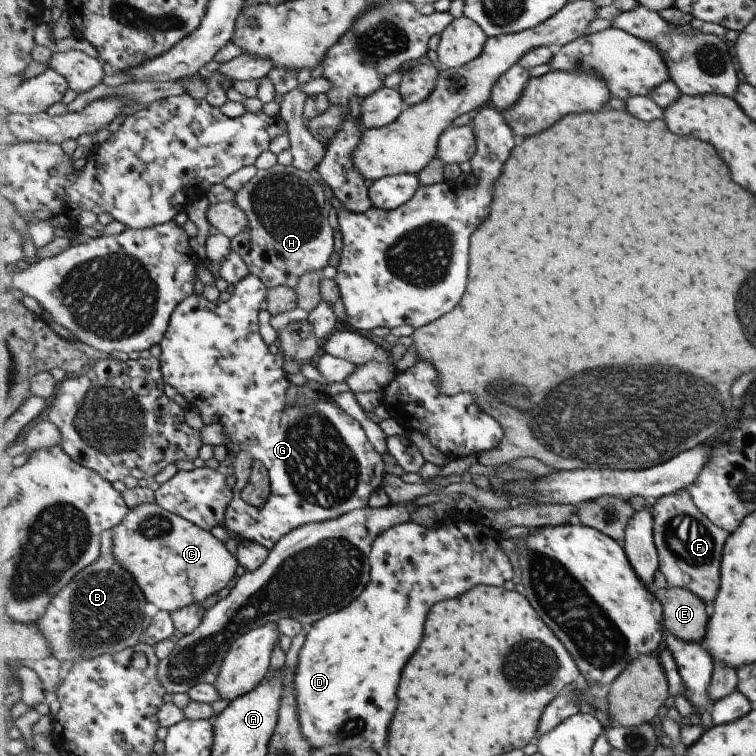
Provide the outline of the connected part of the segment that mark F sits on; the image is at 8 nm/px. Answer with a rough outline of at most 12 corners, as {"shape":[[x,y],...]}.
{"shape":[[683,489],[652,502],[660,572],[705,602],[729,532]]}

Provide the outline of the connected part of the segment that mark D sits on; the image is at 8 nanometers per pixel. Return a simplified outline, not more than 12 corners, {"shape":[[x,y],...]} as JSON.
{"shape":[[481,513],[377,537],[296,664],[312,750],[386,755],[437,603],[513,580]]}

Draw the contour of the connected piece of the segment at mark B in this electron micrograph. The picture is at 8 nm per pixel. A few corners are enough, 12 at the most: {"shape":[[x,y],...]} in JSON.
{"shape":[[101,558],[36,623],[62,664],[143,642],[148,599]]}

